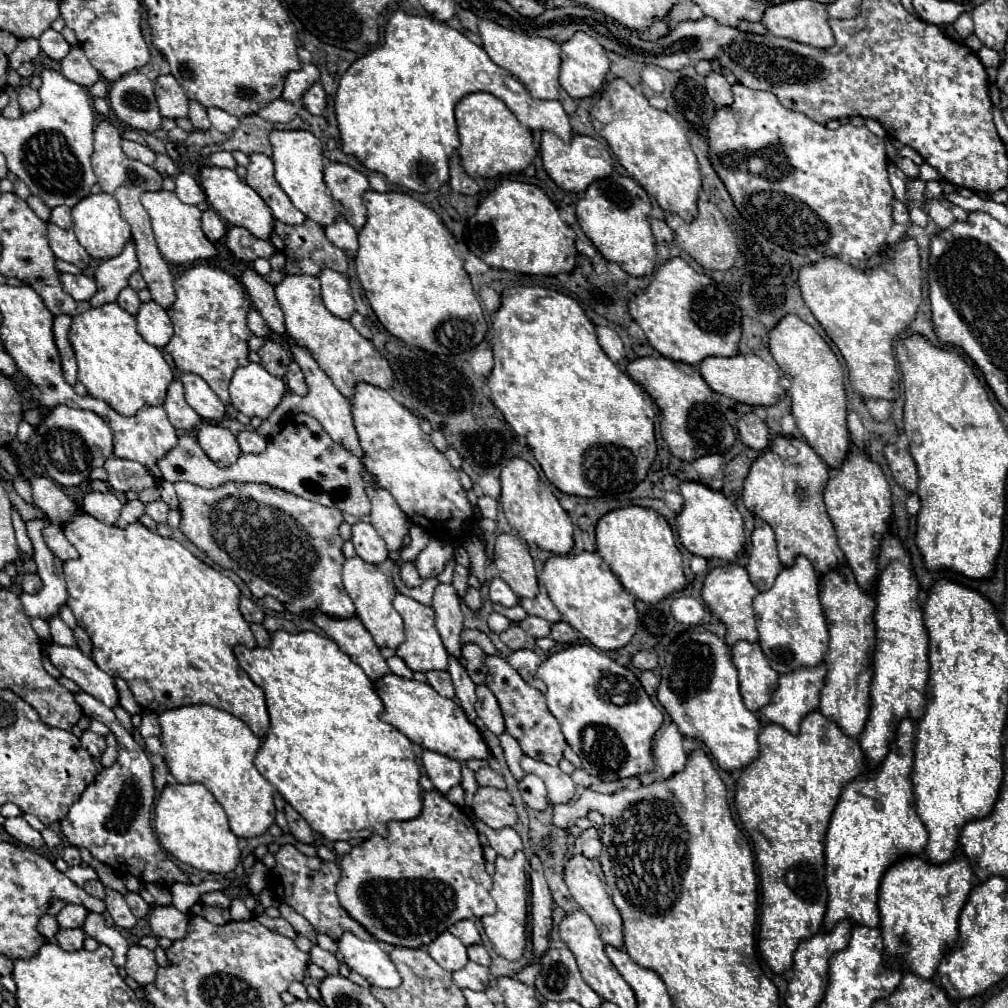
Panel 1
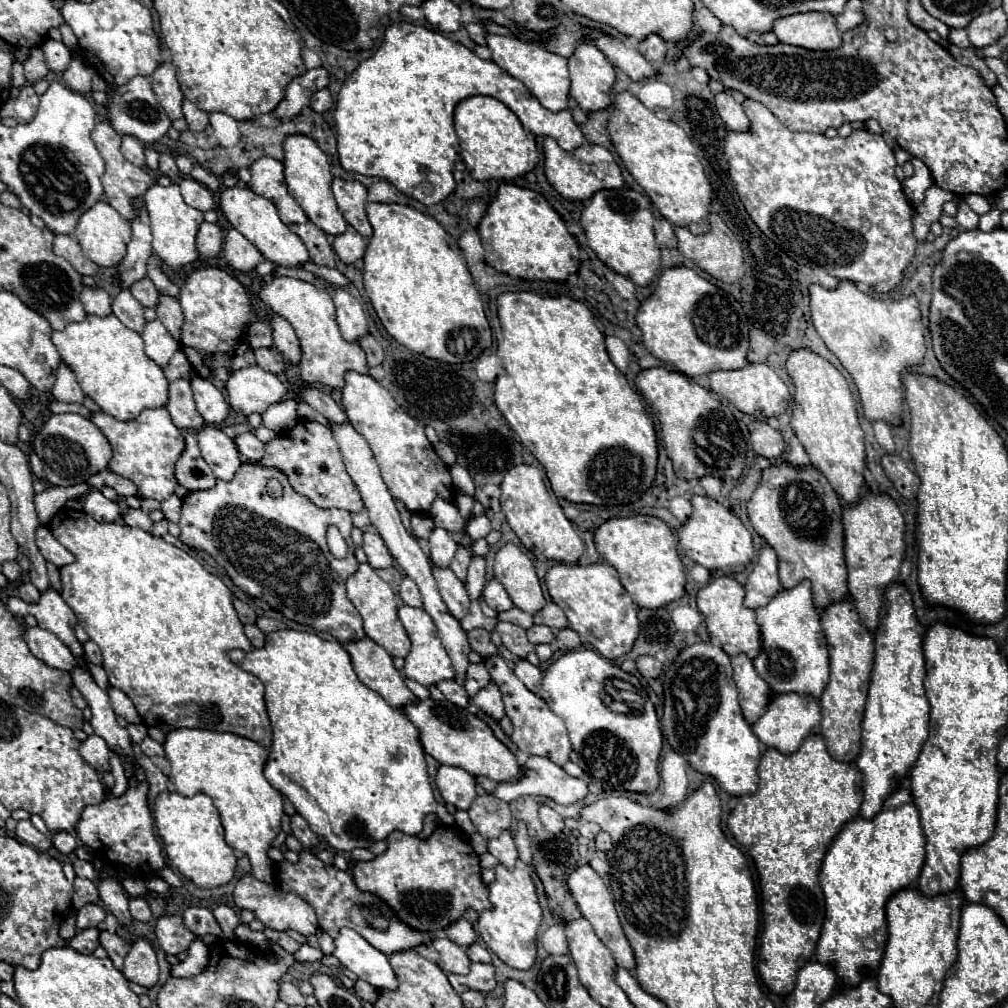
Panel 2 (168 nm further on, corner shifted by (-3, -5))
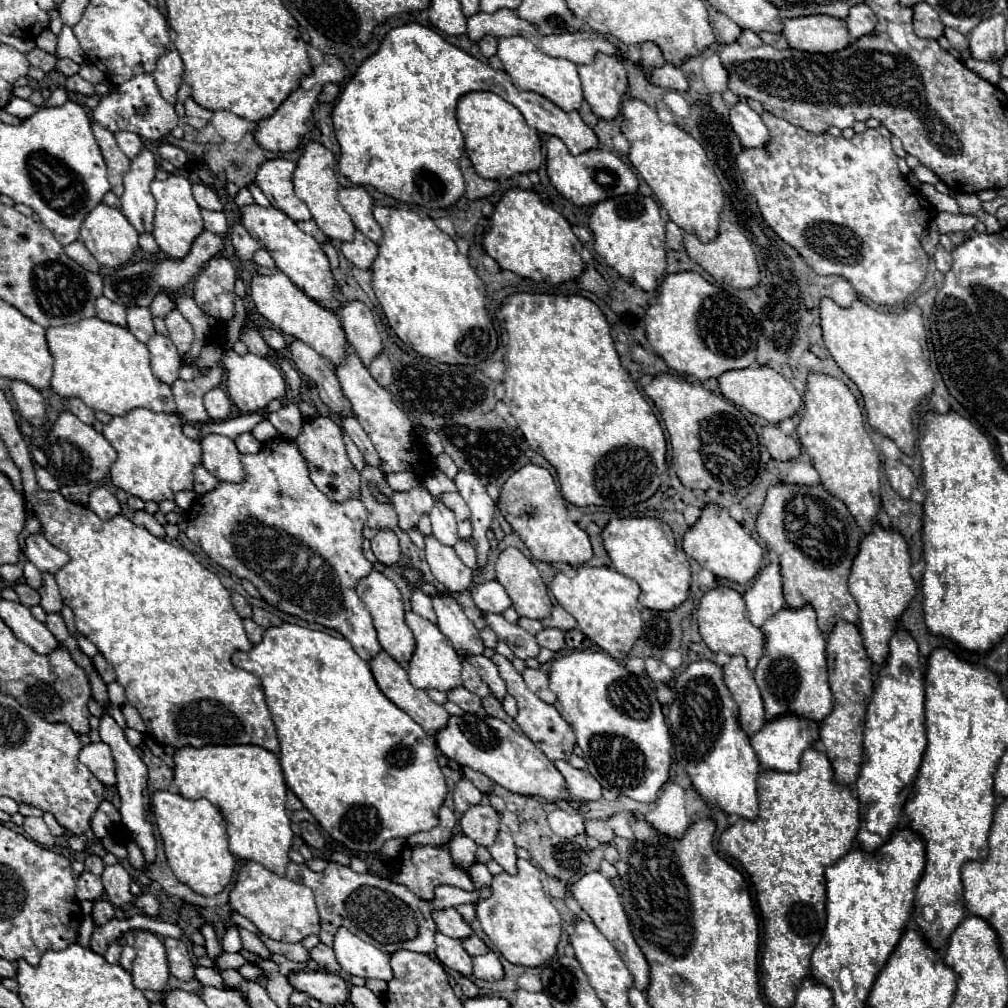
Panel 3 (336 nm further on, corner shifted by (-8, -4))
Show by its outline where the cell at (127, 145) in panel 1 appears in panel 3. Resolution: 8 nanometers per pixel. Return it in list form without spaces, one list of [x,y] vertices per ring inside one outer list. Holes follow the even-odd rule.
[[[118,131],[116,133],[116,141],[118,141],[118,147],[122,149],[122,153],[128,157],[128,159],[134,159],[142,149],[142,139],[136,135],[136,133],[128,133],[128,131]]]

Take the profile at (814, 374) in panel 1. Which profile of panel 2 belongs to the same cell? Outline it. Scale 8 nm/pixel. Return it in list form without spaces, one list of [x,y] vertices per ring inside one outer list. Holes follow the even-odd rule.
[[[811,350],[791,352],[787,358],[787,372],[795,384],[795,406],[791,416],[795,436],[809,454],[811,466],[827,478],[847,506],[857,504],[865,486],[865,442],[855,400],[843,374]]]

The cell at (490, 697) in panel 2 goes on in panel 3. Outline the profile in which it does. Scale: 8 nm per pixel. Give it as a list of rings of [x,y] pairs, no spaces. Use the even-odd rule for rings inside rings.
[[[476,655],[476,657],[466,657],[478,671],[480,671],[480,677],[482,677],[482,681],[490,687],[490,691],[492,691],[492,695],[498,699],[498,701],[504,701],[504,695],[506,695],[506,685],[504,685],[504,681],[502,681],[502,677],[498,675],[498,669],[496,669],[496,665],[490,661],[490,659],[486,659],[484,655]]]

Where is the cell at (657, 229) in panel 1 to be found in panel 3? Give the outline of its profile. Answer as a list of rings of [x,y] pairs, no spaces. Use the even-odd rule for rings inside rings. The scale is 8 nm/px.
[[[668,221],[668,225],[666,225],[666,243],[668,243],[670,249],[676,249],[676,251],[684,247],[682,229],[676,223],[672,223],[672,221]]]

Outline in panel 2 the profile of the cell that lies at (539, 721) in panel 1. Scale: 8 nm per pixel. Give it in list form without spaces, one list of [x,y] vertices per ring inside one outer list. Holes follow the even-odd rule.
[[[491,656],[483,660],[487,672],[491,674],[491,678],[499,684],[501,694],[503,694],[503,702],[505,702],[505,712],[513,722],[513,734],[511,740],[517,744],[519,750],[527,752],[527,754],[537,754],[537,756],[547,756],[551,758],[555,764],[563,766],[569,760],[571,754],[571,742],[567,736],[567,728],[565,722],[551,712],[551,708],[547,706],[547,702],[539,696],[535,696],[533,692],[529,692],[523,682],[513,674],[513,670],[505,664],[505,660],[501,656]]]

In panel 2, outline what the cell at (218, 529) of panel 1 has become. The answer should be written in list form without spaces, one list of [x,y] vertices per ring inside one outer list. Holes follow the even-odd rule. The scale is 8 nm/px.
[[[247,462],[239,466],[231,482],[217,480],[215,488],[211,490],[189,492],[183,498],[179,528],[181,528],[179,540],[183,544],[209,552],[215,558],[215,562],[227,570],[235,586],[239,586],[245,594],[253,598],[265,600],[271,608],[281,612],[285,618],[299,624],[309,624],[317,632],[327,632],[333,638],[337,638],[341,644],[365,638],[361,614],[345,596],[345,582],[359,568],[359,562],[355,560],[355,554],[353,554],[355,544],[351,542],[351,528],[353,528],[351,512],[339,510],[339,508],[325,510],[315,506],[307,496],[301,496],[293,490],[293,486],[289,484],[287,476],[281,470]],[[271,478],[277,478],[283,486],[281,498],[271,498],[267,494],[265,486],[267,486],[267,480]],[[329,526],[337,526],[337,530],[341,532],[341,536],[349,546],[349,554],[343,560],[337,560],[327,548],[325,532]]]

